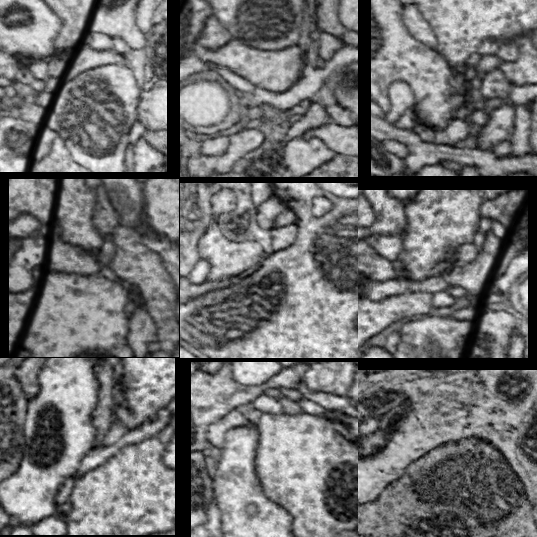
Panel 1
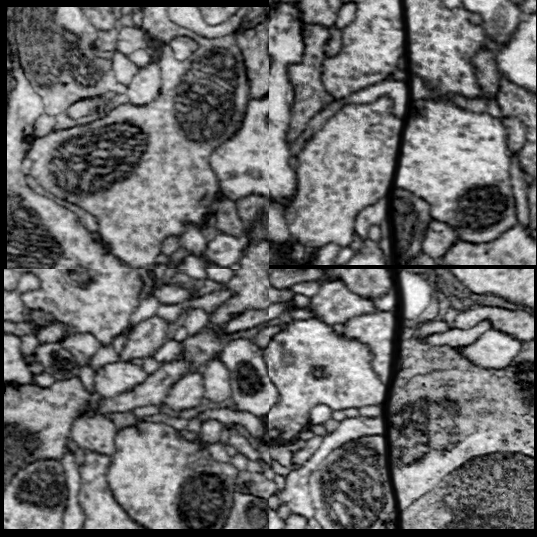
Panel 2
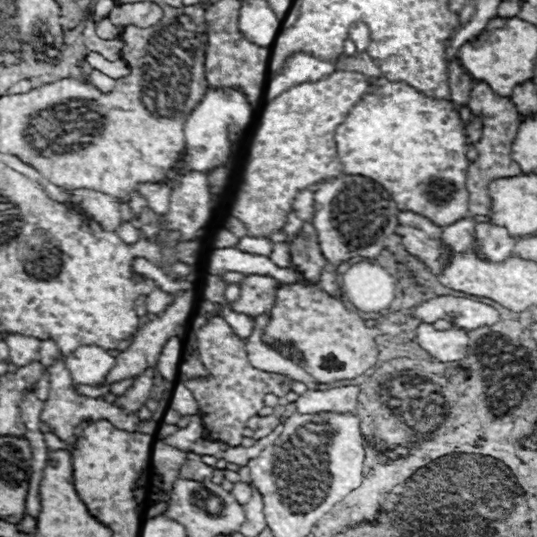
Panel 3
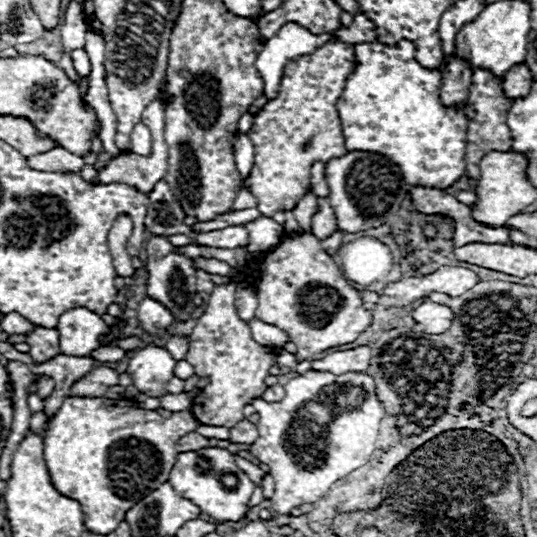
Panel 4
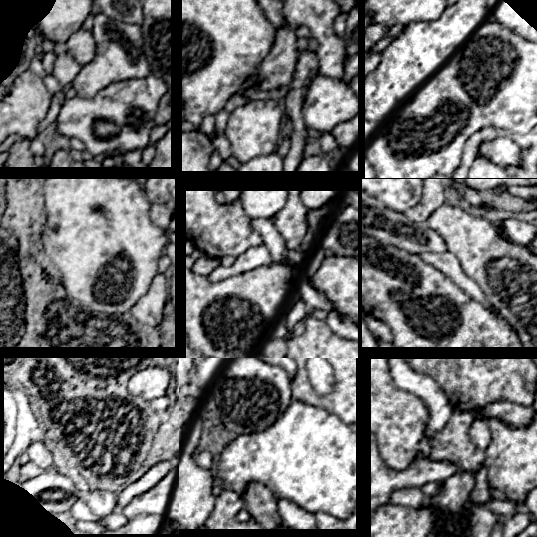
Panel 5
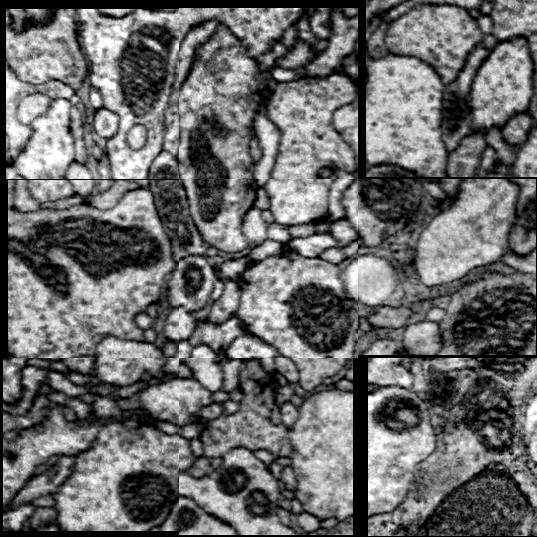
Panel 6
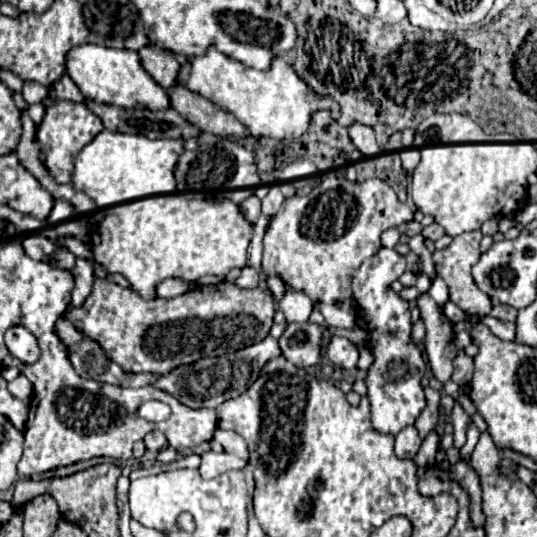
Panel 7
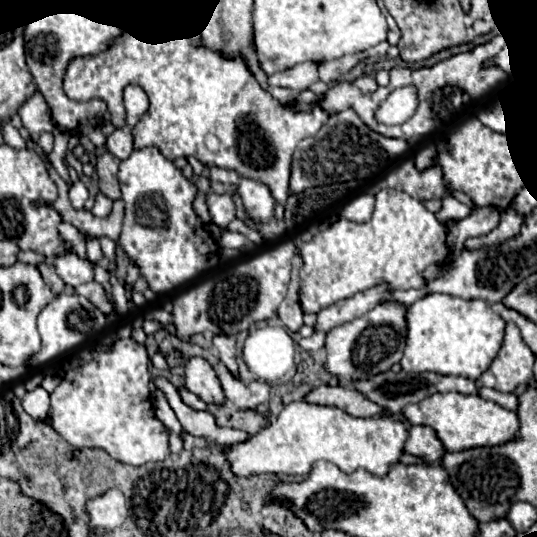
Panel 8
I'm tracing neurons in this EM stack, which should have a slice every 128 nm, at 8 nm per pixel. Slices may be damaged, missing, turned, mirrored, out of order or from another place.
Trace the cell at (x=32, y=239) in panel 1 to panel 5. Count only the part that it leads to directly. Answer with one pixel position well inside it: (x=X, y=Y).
(x=422, y=386)

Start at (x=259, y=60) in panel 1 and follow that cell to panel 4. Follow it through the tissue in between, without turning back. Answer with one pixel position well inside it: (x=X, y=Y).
(x=520, y=262)

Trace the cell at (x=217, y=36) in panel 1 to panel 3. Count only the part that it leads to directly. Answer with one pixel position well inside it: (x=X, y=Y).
(x=423, y=238)

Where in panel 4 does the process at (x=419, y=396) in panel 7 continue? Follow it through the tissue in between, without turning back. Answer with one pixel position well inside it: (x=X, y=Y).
(x=80, y=332)

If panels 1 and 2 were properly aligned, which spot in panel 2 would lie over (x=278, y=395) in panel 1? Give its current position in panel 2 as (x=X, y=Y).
(x=134, y=405)

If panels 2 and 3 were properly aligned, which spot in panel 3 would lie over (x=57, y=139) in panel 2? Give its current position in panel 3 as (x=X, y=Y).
(x=21, y=109)

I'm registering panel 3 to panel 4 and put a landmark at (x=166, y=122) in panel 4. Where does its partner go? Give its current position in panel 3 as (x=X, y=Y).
(x=204, y=157)

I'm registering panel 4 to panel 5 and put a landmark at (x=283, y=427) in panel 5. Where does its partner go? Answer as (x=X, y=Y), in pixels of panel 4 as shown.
(x=378, y=141)

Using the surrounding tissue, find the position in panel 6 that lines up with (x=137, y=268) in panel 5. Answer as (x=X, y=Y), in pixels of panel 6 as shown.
(x=345, y=403)

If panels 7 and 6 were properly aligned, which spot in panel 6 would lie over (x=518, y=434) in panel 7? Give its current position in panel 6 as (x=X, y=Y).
(x=88, y=475)

